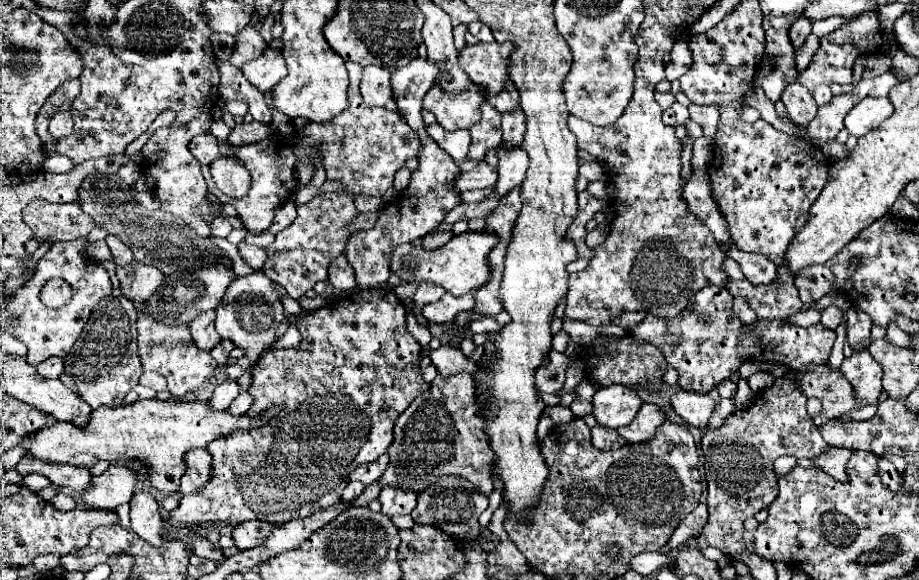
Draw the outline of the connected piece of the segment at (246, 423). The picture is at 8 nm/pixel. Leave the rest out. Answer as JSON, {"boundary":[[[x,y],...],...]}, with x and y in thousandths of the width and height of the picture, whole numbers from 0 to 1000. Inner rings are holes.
{"boundary":[[[155,690],[139,700],[126,703],[104,703],[100,707],[96,731],[83,738],[83,731],[61,728],[59,734],[44,738],[37,748],[26,752],[22,772],[28,776],[26,790],[67,797],[87,807],[100,807],[107,793],[133,797],[139,790],[152,790],[163,800],[163,831],[170,845],[187,852],[196,838],[196,821],[200,817],[200,779],[207,772],[224,772],[231,759],[246,752],[255,741],[270,741],[289,731],[305,703],[298,703],[281,721],[250,717],[248,710],[231,710],[224,693],[196,693],[196,690]]]}

